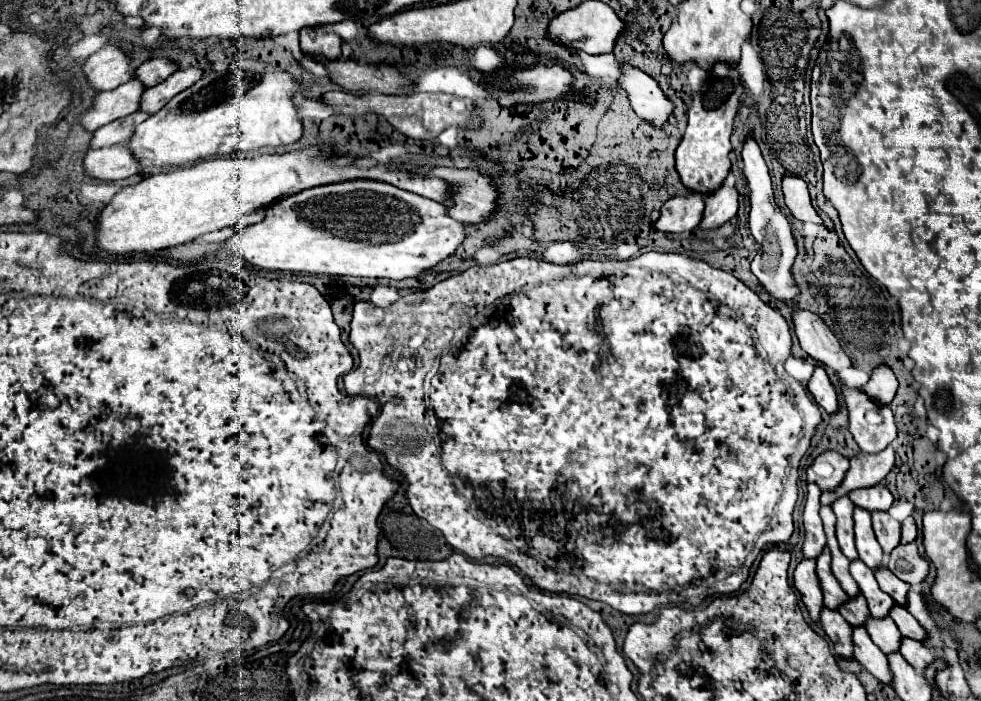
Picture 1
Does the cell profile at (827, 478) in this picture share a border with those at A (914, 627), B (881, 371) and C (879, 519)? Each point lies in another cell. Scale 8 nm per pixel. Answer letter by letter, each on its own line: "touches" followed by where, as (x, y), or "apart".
A: apart
B: apart
C: apart

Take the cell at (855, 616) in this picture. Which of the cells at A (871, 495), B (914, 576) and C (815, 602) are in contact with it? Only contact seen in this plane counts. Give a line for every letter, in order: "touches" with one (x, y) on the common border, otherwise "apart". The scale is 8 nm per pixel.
A: apart
B: apart
C: apart

